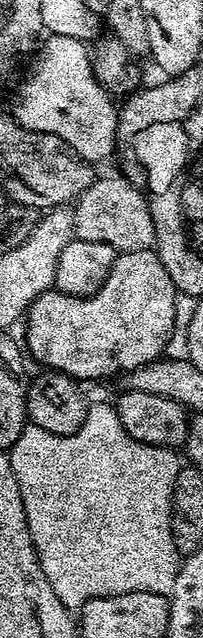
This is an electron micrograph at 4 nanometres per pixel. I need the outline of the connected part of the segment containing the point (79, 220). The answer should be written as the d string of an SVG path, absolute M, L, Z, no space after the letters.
M96 177L95 183L80 194L74 203L74 237L104 242L124 254L152 249L155 244L155 225L151 203L148 195L140 187L139 190L123 178Z

